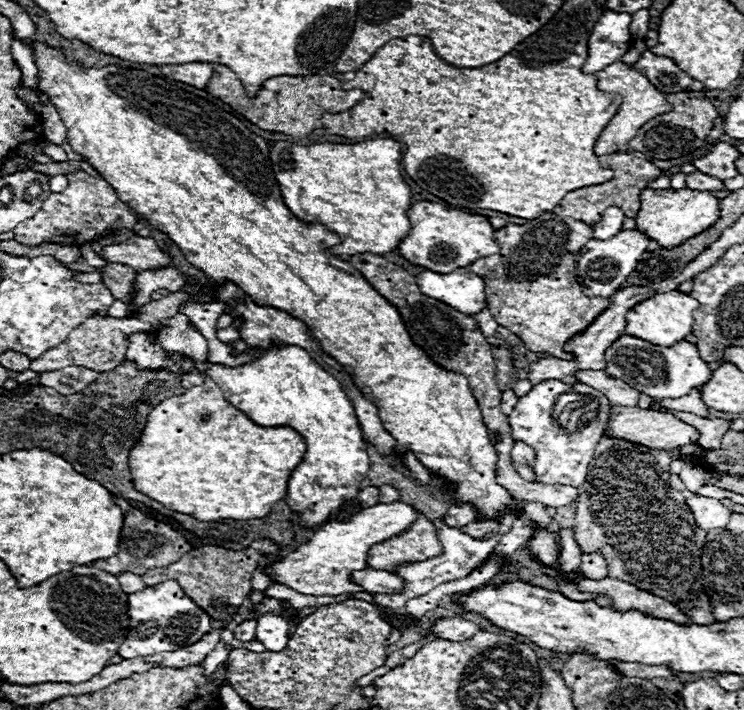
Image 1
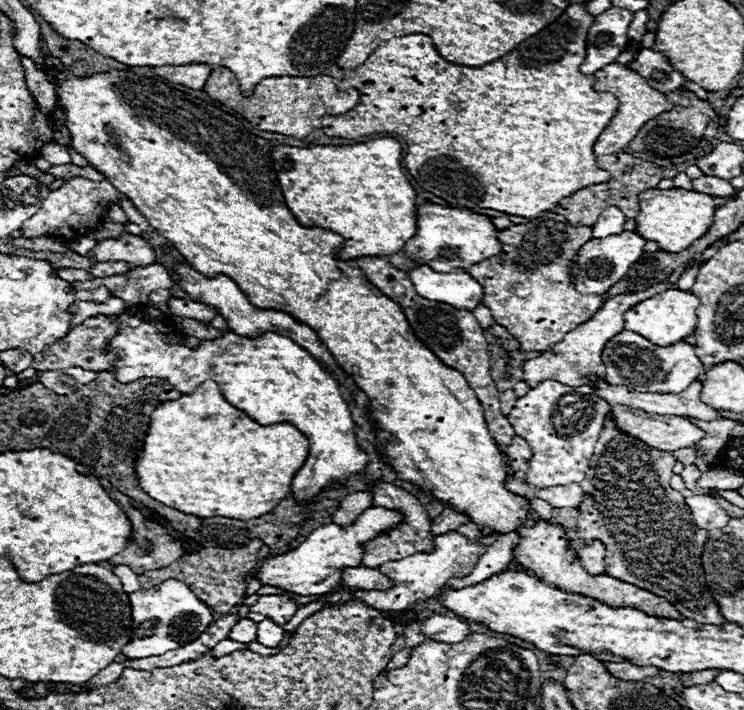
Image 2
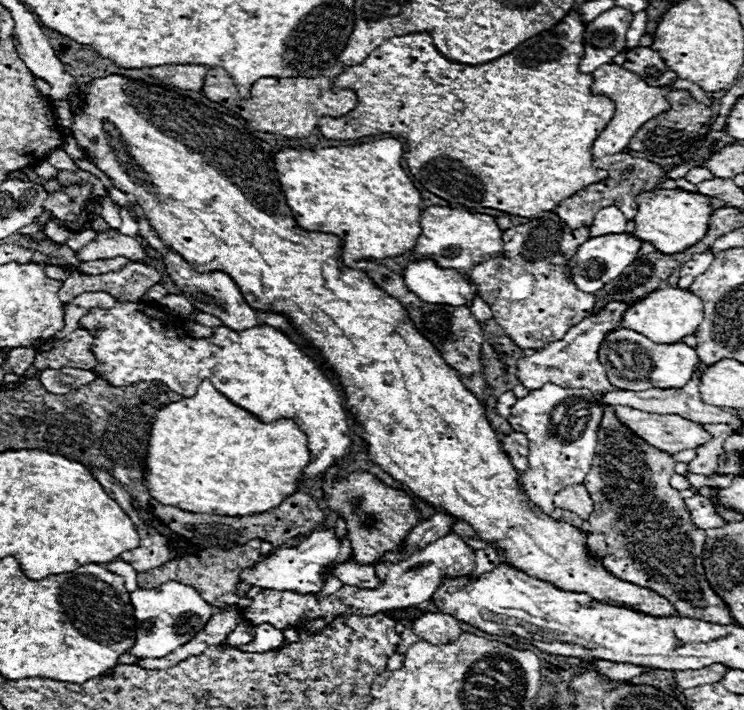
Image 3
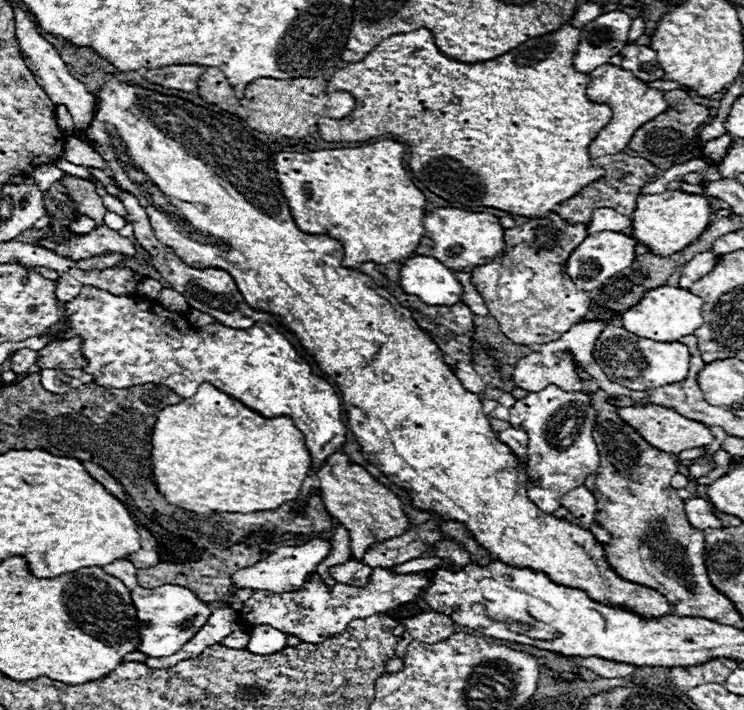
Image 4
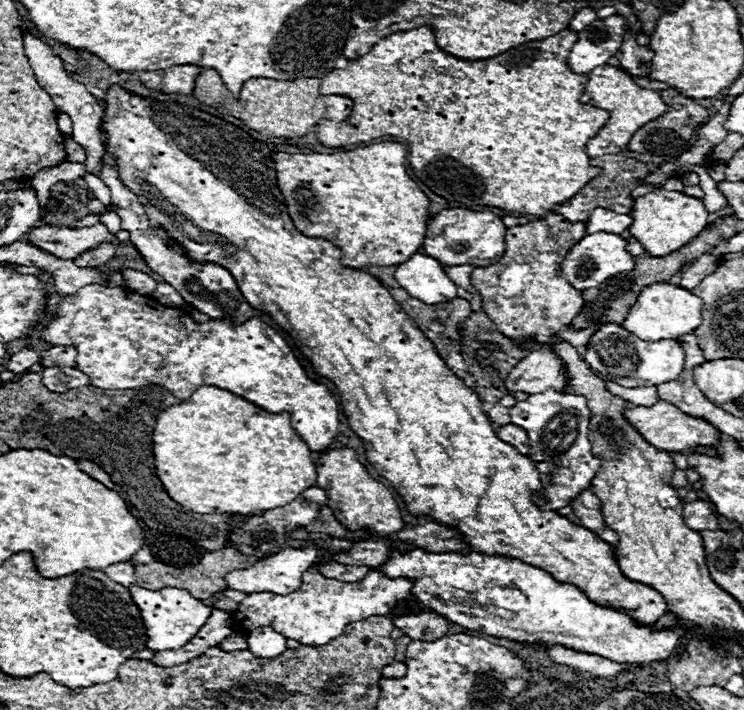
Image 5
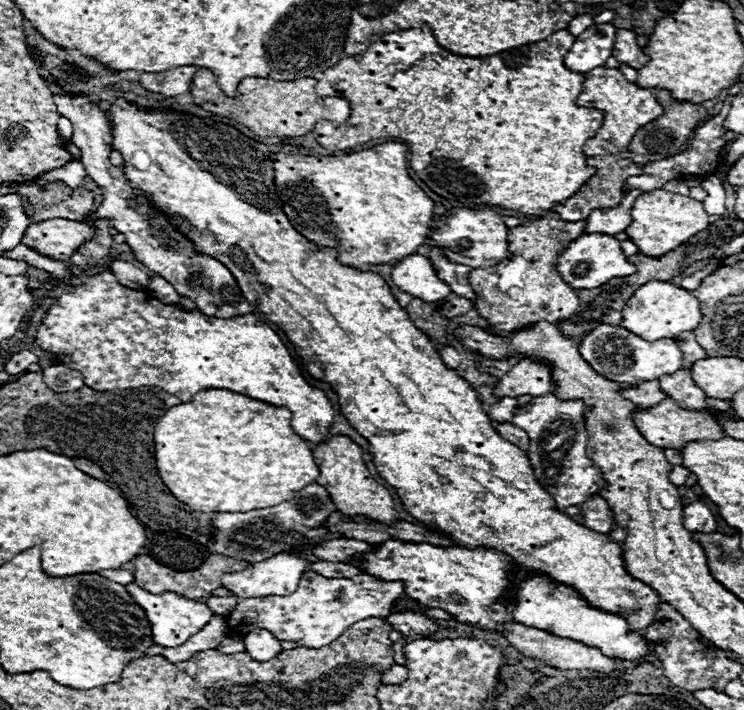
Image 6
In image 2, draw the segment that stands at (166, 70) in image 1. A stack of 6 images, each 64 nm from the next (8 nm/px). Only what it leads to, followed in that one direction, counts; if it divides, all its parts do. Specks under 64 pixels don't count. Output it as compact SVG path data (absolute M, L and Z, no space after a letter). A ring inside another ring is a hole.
M207 64L166 65L154 68L154 74L162 76L174 84L182 84L186 88L192 88L192 90L204 88L210 72L212 72L212 68Z

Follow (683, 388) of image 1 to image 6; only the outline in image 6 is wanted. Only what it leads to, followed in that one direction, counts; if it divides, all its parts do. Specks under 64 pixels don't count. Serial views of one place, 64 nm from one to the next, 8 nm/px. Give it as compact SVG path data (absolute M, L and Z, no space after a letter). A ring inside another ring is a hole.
M596 326L592 332L588 332L580 346L578 346L582 358L604 378L620 384L640 384L646 380L658 380L664 374L672 374L682 364L682 352L672 338L660 338L660 342L644 342L636 334L624 330L622 326Z

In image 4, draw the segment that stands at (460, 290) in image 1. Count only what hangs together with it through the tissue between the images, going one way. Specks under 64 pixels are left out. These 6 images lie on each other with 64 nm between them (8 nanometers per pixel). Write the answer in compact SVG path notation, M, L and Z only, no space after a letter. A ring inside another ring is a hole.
M432 256L408 258L400 268L400 286L430 306L452 306L462 294L452 270Z

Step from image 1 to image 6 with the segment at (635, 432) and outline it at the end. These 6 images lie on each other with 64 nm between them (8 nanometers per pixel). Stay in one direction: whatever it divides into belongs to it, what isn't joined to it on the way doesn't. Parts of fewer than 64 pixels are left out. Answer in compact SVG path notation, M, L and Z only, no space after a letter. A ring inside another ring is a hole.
M666 398L660 404L656 404L648 410L636 412L634 424L650 444L660 446L660 448L680 448L680 446L684 446L688 442L696 442L696 440L700 442L700 440L720 440L720 438L724 438L726 434L724 434L724 428L720 426L720 422L718 422L718 412L720 410L716 410L716 408L688 410L688 408L678 406L672 398Z

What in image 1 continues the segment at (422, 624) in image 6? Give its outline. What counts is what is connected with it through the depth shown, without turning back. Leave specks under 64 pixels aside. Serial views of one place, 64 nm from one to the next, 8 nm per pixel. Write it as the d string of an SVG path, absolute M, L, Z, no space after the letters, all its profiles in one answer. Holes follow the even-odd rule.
M460 616L454 618L438 618L432 622L432 634L436 638L442 640L452 640L452 642L460 642L460 640L468 640L472 638L476 632L480 632L480 626L474 622L468 622Z

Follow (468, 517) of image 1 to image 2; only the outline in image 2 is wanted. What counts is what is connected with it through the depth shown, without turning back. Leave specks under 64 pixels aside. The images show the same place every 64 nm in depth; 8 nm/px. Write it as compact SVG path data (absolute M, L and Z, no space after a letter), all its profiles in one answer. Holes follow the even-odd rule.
M444 508L440 516L436 516L432 522L430 522L430 532L432 536L440 536L448 530L456 530L458 526L462 526L464 522L468 522L468 516L466 514L458 514L450 508Z

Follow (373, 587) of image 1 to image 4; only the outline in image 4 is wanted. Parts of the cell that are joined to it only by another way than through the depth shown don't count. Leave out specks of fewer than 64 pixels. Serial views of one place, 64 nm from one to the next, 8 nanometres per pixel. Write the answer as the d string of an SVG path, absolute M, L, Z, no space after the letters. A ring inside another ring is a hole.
M348 560L348 562L344 562L344 564L330 566L328 572L330 572L330 576L332 576L336 582L362 587L368 584L372 568L366 566L366 564L360 564L360 562L356 562L356 560Z

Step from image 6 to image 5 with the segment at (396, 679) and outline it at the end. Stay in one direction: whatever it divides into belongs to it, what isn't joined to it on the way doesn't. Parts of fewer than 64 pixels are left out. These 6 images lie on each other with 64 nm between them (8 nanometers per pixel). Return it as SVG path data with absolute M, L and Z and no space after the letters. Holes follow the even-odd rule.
M392 662L392 664L388 664L388 666L384 666L384 670L382 670L382 676L384 678L402 678L406 674L406 666L402 664L402 662Z

